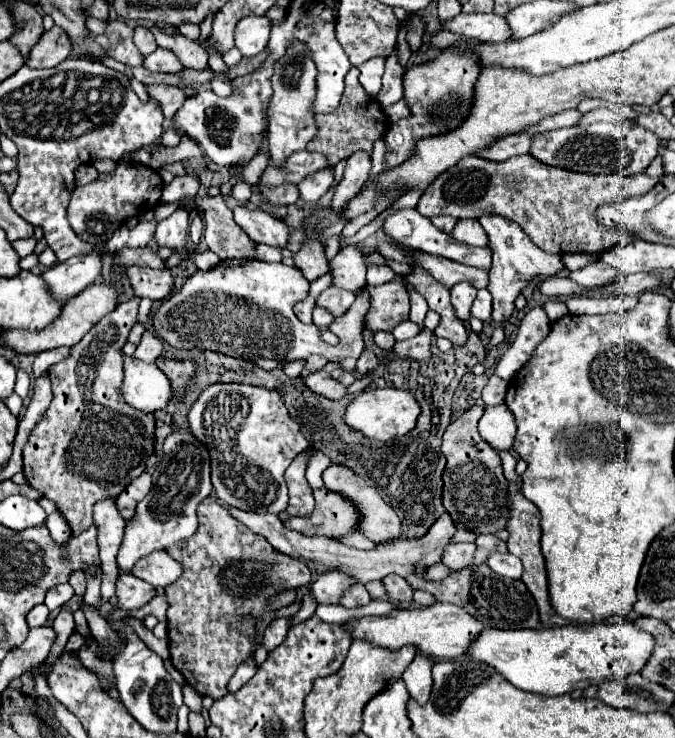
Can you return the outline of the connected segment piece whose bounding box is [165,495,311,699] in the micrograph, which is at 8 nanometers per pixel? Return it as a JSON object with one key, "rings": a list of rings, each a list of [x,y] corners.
{"rings":[[[215,495],[203,499],[197,515],[199,515],[199,527],[195,535],[165,549],[175,561],[183,565],[183,575],[175,583],[171,583],[171,587],[165,587],[165,595],[169,599],[169,609],[167,609],[169,651],[171,651],[173,665],[199,695],[221,699],[223,695],[227,695],[229,679],[233,677],[237,667],[251,655],[253,649],[251,637],[245,637],[239,631],[231,629],[229,623],[239,619],[243,613],[251,613],[259,617],[257,637],[261,641],[263,629],[273,621],[275,615],[275,611],[267,611],[269,601],[283,589],[297,589],[301,585],[307,585],[311,581],[311,573],[307,563],[275,551],[267,543],[267,539],[263,539],[261,535],[245,527],[241,521],[237,521]]]}

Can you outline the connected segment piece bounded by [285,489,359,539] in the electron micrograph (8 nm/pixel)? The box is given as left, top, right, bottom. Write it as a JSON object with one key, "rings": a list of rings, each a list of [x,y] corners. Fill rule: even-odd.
{"rings":[[[319,489],[319,495],[315,495],[315,511],[309,517],[287,519],[285,527],[301,535],[341,539],[343,535],[357,531],[359,511],[355,511],[355,505],[343,495],[335,495],[335,491],[329,489]]]}

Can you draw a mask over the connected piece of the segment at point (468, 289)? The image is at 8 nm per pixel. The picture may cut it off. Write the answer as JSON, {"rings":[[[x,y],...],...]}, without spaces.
{"rings":[[[457,283],[451,289],[451,305],[455,309],[455,317],[459,321],[469,321],[471,317],[471,305],[475,299],[475,287],[471,287],[469,283]]]}

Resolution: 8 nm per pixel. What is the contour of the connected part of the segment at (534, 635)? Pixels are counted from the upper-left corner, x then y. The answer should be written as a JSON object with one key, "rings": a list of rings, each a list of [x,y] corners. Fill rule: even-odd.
{"rings":[[[623,621],[615,625],[563,625],[517,631],[485,629],[467,655],[499,669],[499,673],[515,687],[549,697],[641,673],[653,655],[653,647],[655,639],[651,633]]]}

